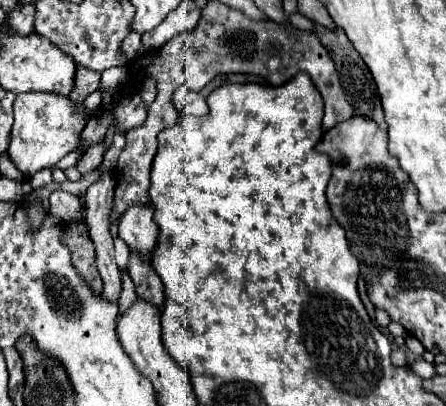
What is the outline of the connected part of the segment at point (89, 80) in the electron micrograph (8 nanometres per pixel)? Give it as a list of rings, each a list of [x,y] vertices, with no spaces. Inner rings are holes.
[[[78,65],[76,67],[76,79],[74,79],[74,89],[72,93],[68,95],[72,101],[78,101],[82,103],[86,99],[86,95],[90,95],[92,91],[98,89],[98,83],[100,83],[100,73],[98,71],[92,71],[88,67],[82,67]]]

